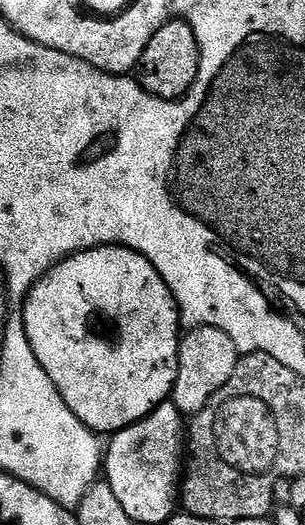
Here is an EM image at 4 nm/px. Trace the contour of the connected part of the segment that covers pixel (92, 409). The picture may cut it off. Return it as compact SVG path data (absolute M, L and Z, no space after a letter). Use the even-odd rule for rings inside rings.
M95 246L92 250L79 250L76 254L71 254L67 258L62 258L60 262L35 283L34 288L27 294L27 299L23 305L23 319L25 320L25 336L29 336L29 348L33 348L33 356L37 356L37 364L45 368L45 376L53 380L53 388L61 392L61 400L69 404L69 412L77 416L96 435L114 435L117 430L124 430L134 422L153 412L159 405L168 401L171 397L171 390L177 380L177 368L179 367L179 339L181 337L181 323L179 321L179 309L173 300L173 292L161 280L157 268L145 260L135 250L130 250L128 246Z

